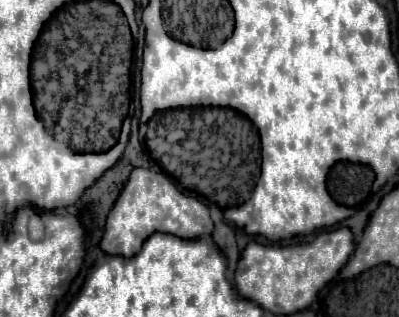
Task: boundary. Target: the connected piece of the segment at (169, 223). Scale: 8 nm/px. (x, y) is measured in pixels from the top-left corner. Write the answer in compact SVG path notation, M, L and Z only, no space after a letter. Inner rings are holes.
M133 169L127 185L123 187L119 199L115 201L111 213L105 221L105 233L99 241L101 251L107 255L119 255L119 257L133 257L141 243L151 233L169 233L179 239L207 239L213 231L213 221L209 217L207 205L201 199L183 195L173 181L159 169Z

